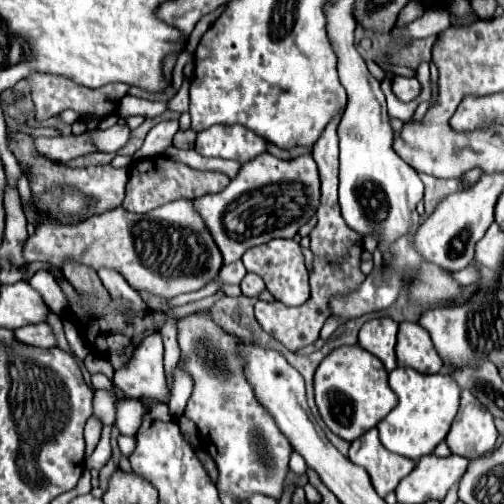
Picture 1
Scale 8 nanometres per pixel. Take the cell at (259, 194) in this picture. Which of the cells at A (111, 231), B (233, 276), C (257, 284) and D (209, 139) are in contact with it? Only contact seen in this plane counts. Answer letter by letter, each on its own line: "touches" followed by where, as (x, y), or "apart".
A: touches (208, 231)
B: touches (232, 262)
C: apart
D: touches (253, 158)

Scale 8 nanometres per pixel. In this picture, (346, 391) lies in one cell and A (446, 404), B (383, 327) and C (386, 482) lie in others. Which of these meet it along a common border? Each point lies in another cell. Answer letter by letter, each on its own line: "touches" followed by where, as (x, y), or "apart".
A: touches (396, 396)
B: touches (374, 356)
C: touches (363, 434)

